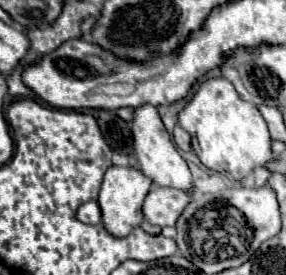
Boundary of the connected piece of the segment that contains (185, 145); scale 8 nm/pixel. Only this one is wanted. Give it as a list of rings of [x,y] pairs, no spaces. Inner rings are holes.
[[[176,126],[174,132],[172,132],[172,136],[174,136],[174,144],[176,144],[176,148],[186,150],[186,152],[192,150],[192,146],[190,146],[190,134],[188,134],[184,128]]]

